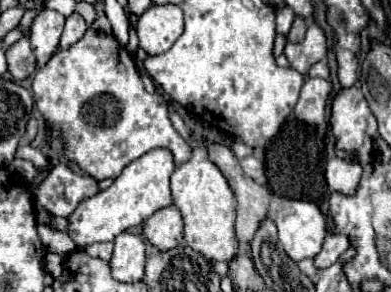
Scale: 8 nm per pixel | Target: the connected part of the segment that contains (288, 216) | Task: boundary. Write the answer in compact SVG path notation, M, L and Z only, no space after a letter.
M287 201L273 215L279 241L293 261L315 257L321 249L327 221L311 201Z

